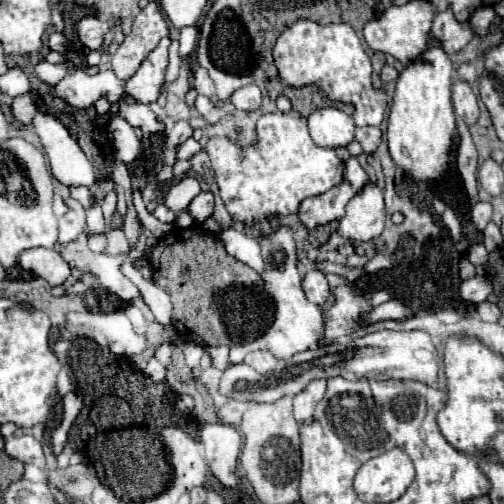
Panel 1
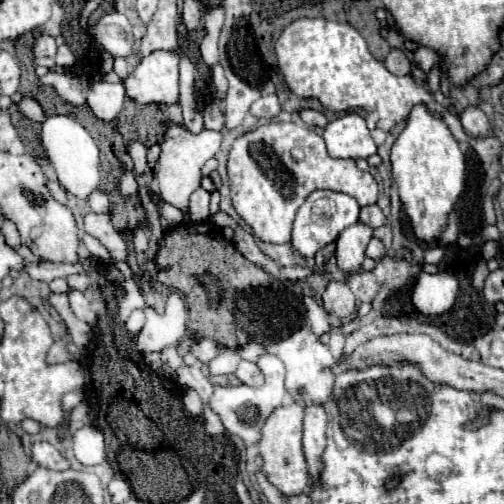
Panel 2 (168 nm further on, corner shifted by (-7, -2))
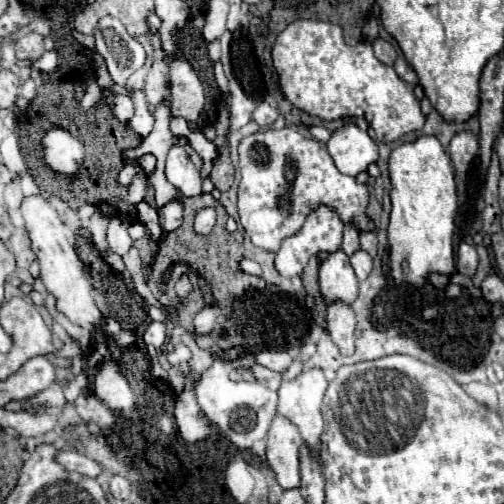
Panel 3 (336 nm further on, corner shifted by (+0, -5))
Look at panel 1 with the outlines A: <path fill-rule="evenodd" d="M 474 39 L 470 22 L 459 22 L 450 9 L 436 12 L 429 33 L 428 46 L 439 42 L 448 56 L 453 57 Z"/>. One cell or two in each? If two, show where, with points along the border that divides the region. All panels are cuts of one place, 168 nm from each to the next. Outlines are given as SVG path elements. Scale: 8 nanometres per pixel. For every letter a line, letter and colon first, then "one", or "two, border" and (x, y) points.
A: one

